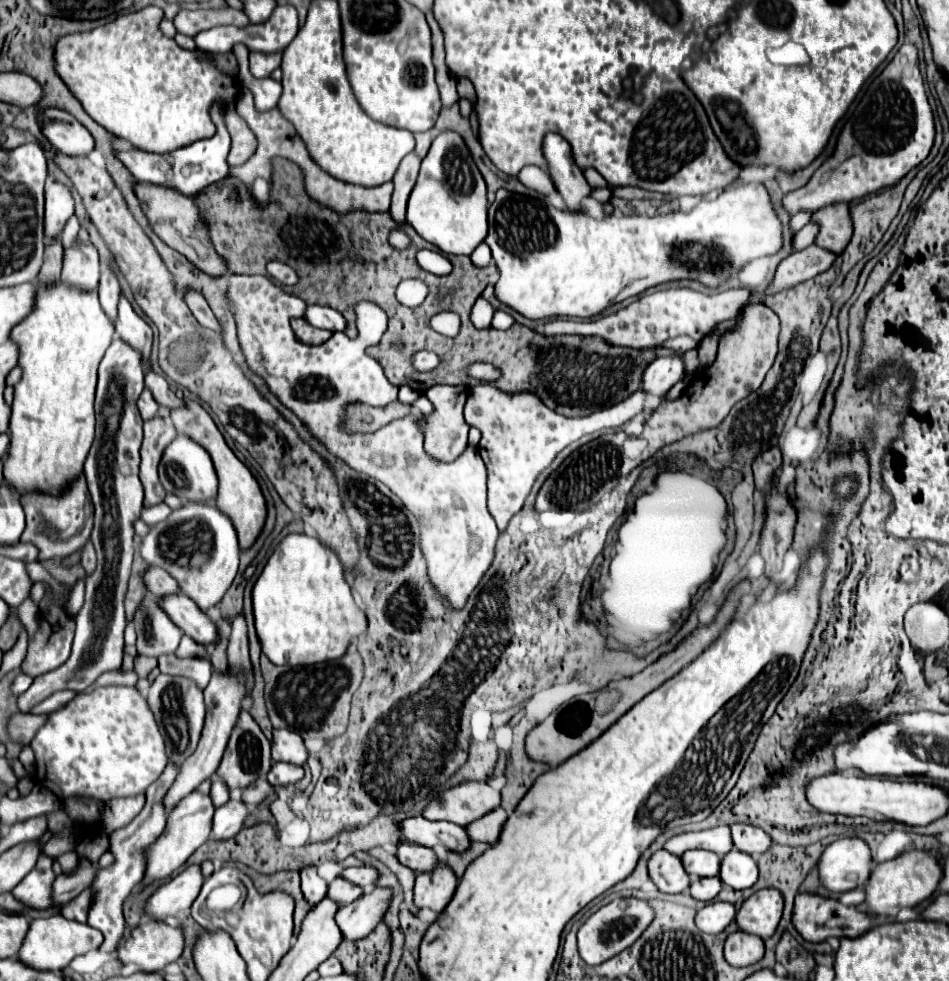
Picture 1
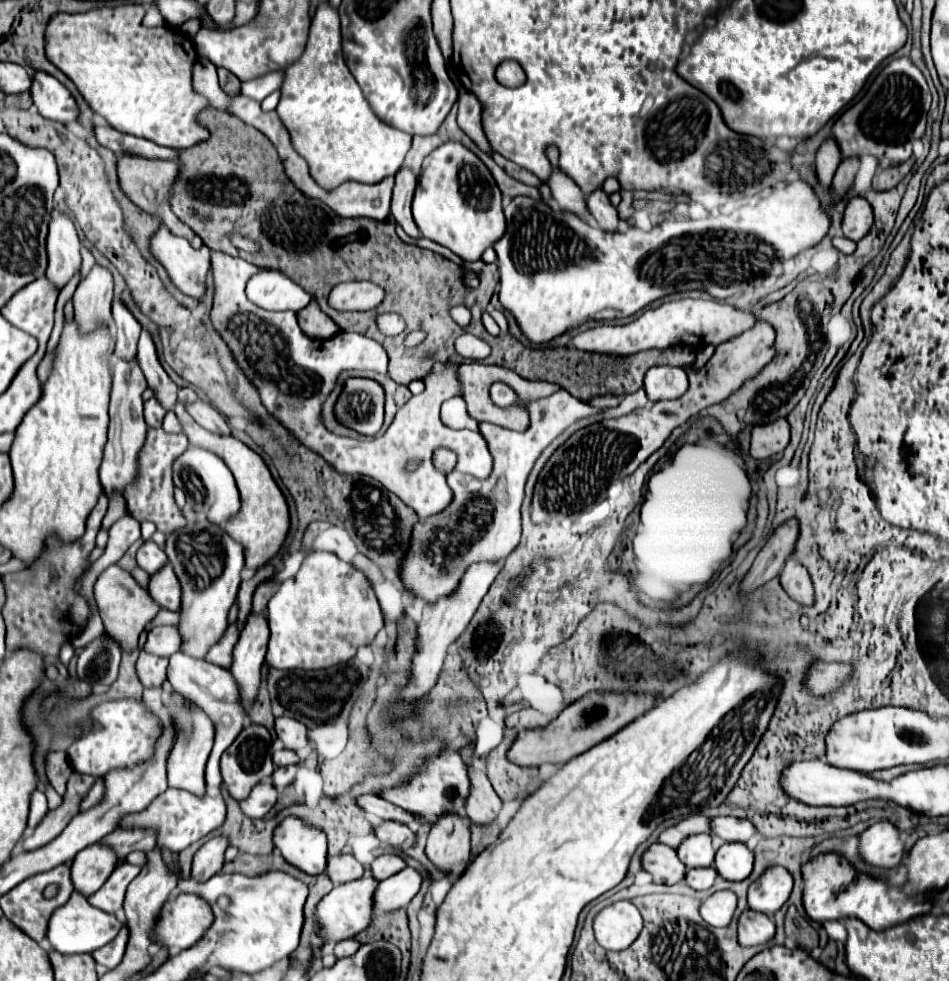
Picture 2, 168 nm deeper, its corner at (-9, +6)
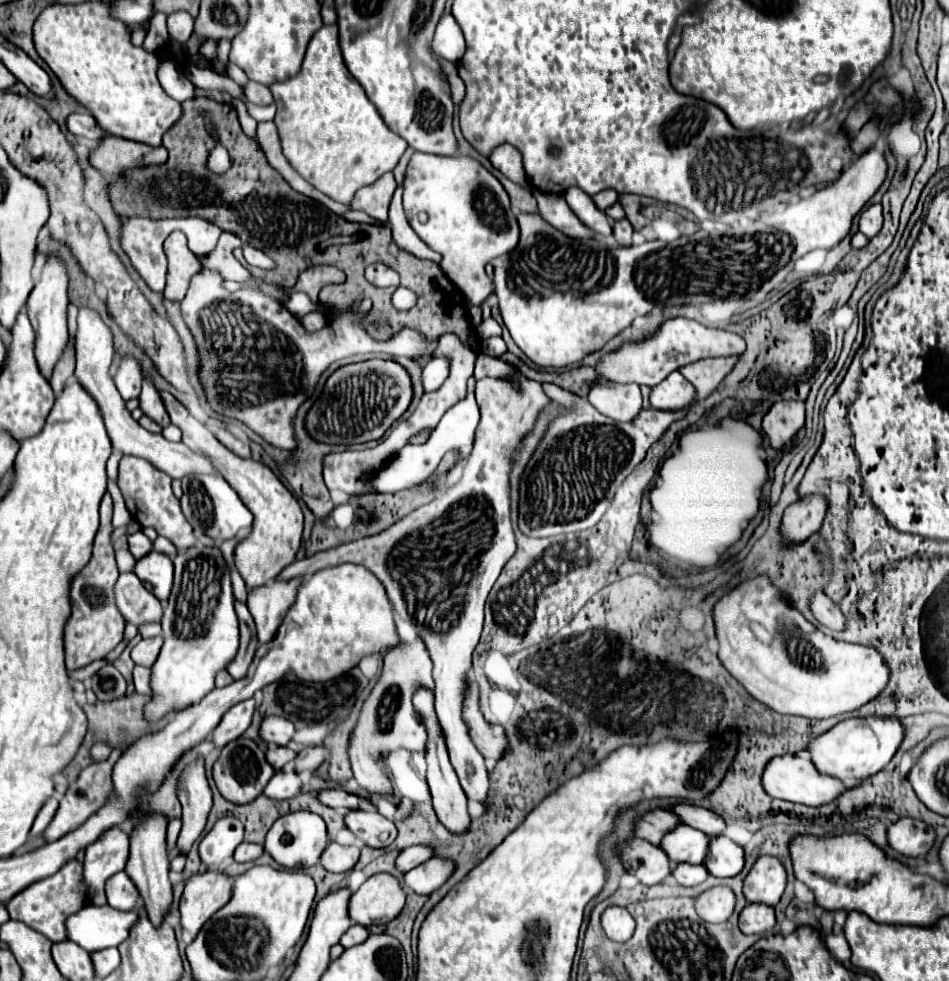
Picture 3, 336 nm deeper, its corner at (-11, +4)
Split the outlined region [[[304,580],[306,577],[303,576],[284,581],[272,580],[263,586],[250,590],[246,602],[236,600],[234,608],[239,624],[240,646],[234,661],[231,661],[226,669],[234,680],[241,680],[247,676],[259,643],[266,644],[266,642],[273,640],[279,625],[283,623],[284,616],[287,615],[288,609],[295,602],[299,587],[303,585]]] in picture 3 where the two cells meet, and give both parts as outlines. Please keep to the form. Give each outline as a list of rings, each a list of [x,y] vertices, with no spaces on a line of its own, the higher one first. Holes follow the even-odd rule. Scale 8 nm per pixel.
[[[303,576],[284,581],[276,579],[249,591],[246,603],[255,621],[256,639],[260,644],[273,640],[304,580]]]
[[[236,600],[234,608],[239,624],[240,646],[234,661],[231,661],[226,671],[234,680],[241,680],[247,676],[260,642],[256,639],[256,625],[247,603]]]

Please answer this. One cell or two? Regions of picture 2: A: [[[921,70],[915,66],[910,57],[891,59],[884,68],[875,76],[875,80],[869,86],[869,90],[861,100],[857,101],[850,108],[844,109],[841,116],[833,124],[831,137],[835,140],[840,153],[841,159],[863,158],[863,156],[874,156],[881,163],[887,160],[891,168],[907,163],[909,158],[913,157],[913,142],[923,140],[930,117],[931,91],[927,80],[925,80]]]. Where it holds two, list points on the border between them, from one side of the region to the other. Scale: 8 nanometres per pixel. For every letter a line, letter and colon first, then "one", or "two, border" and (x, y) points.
A: one

